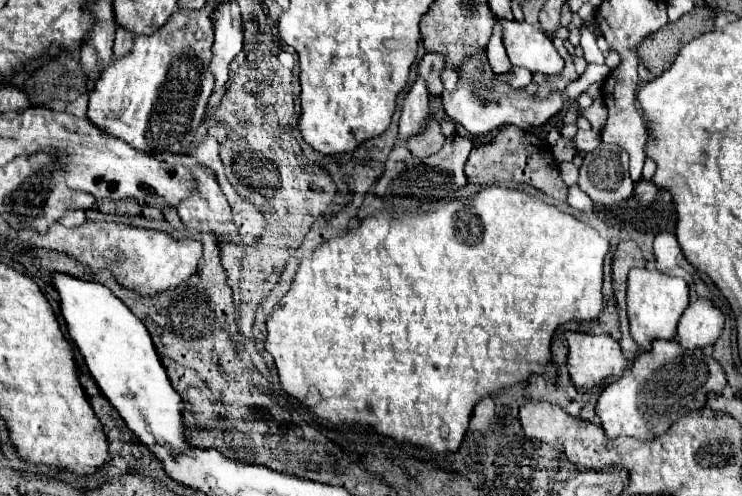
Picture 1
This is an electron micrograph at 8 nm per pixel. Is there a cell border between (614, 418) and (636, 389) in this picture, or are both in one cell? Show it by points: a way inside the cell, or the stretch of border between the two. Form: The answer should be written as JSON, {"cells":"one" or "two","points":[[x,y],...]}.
{"cells":"one","points":[[626,404]]}

